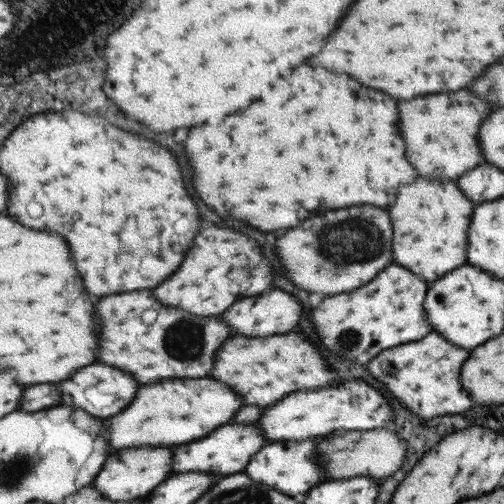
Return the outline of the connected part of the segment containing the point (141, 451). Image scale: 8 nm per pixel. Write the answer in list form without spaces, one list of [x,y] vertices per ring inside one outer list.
[[[142,445],[142,447],[114,450],[90,485],[96,487],[102,497],[110,498],[112,501],[132,500],[138,496],[146,496],[172,475],[174,459],[172,447]]]

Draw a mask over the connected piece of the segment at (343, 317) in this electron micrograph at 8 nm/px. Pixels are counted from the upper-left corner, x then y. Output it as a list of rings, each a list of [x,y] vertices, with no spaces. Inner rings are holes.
[[[392,262],[378,272],[372,282],[360,288],[328,296],[308,318],[314,322],[318,342],[332,357],[366,365],[368,360],[392,347],[420,340],[432,332],[432,324],[426,319],[424,298],[430,282]],[[362,338],[362,340],[360,340]],[[328,342],[328,344],[326,344]]]

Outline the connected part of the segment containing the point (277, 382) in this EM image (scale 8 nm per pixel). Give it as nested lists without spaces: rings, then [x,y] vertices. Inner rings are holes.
[[[282,334],[266,338],[232,336],[222,344],[222,352],[214,354],[214,370],[210,377],[230,384],[234,392],[240,392],[243,406],[268,407],[296,390],[326,388],[338,383],[330,364],[324,362],[322,348],[304,334]]]

